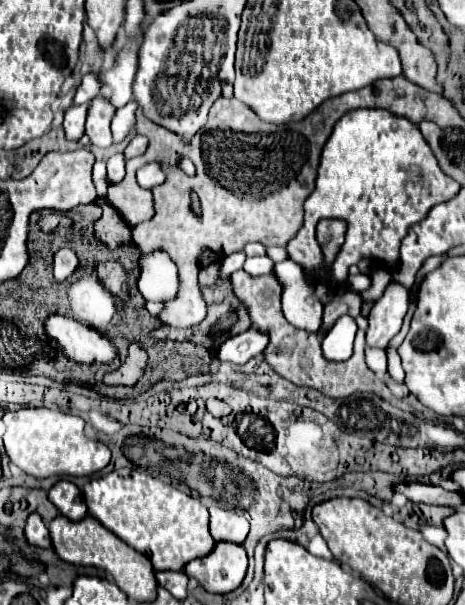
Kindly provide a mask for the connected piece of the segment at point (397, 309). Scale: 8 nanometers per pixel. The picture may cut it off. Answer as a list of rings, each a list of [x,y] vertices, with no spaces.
[[[390,282],[380,300],[374,302],[368,314],[366,344],[374,348],[386,348],[388,342],[400,332],[404,316],[408,312],[410,290],[400,282]]]

